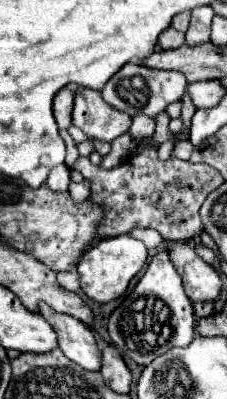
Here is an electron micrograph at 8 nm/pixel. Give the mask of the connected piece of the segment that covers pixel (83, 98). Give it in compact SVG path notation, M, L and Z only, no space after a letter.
M80 88L76 92L76 100L74 100L72 124L76 128L80 128L92 140L112 142L114 138L128 132L132 118L128 114L118 112L112 106L108 106L100 98L100 92Z

